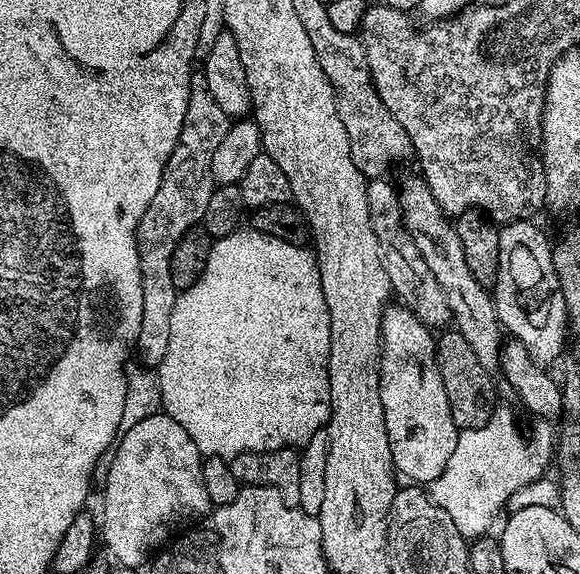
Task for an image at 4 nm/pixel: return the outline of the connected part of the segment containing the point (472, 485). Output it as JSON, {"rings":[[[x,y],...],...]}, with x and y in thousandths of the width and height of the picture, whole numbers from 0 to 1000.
{"rings":[[[857,711],[833,746],[793,751],[784,787],[778,787],[778,801],[771,801],[767,821],[738,841],[740,864],[750,880],[771,889],[802,939],[841,932],[850,901],[871,880],[879,894],[916,883],[955,889],[966,880],[967,859],[959,838],[933,833],[933,824],[945,812],[948,817],[957,791],[955,751],[953,756],[947,749],[922,751],[917,777],[898,758],[890,735],[891,728],[881,716]]]}

